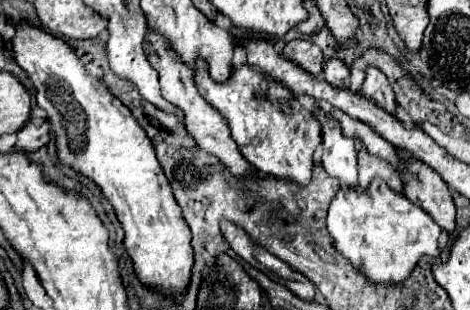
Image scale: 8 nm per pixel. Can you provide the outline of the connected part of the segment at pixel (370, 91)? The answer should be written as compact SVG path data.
M369 66L365 70L365 80L363 80L363 86L361 86L361 94L371 98L377 106L381 106L383 110L387 110L389 114L395 114L395 96L393 96L393 90L387 82L387 76L375 68L375 66Z

